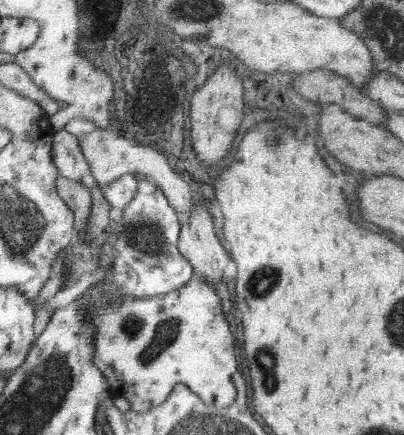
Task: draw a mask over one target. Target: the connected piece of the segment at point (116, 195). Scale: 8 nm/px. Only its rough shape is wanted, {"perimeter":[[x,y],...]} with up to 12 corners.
{"perimeter":[[123,174],[101,187],[111,203],[111,219],[121,226],[136,197],[140,175]]}

